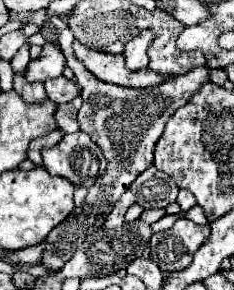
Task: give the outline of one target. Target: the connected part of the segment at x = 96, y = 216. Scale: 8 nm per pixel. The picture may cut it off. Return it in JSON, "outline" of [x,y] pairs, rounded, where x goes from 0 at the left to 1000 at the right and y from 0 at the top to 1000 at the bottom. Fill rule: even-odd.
{"outline":[[[235,59],[226,93],[252,114],[252,162],[286,197],[286,231],[321,252],[329,293],[346,300],[346,334],[355,334],[355,369],[338,383],[346,452],[363,452],[397,479],[397,493],[423,500],[423,514],[466,555],[432,617],[415,617],[415,631],[389,638],[355,714],[321,721],[312,741],[295,741],[295,755],[278,755],[269,769],[252,769],[192,824],[192,872],[175,886],[175,914],[209,928],[261,928],[286,907],[286,893],[312,879],[312,866],[363,831],[363,817],[415,797],[449,769],[483,707],[568,631],[568,617],[654,562],[654,514],[714,417],[765,369],[808,355],[808,341],[859,307],[868,286],[893,279],[893,231],[859,224],[791,259],[765,259],[739,279],[705,279],[671,300],[628,300],[628,307],[551,307],[551,300],[440,286],[321,197],[312,183],[321,128],[278,86],[278,72],[261,59]]]}

